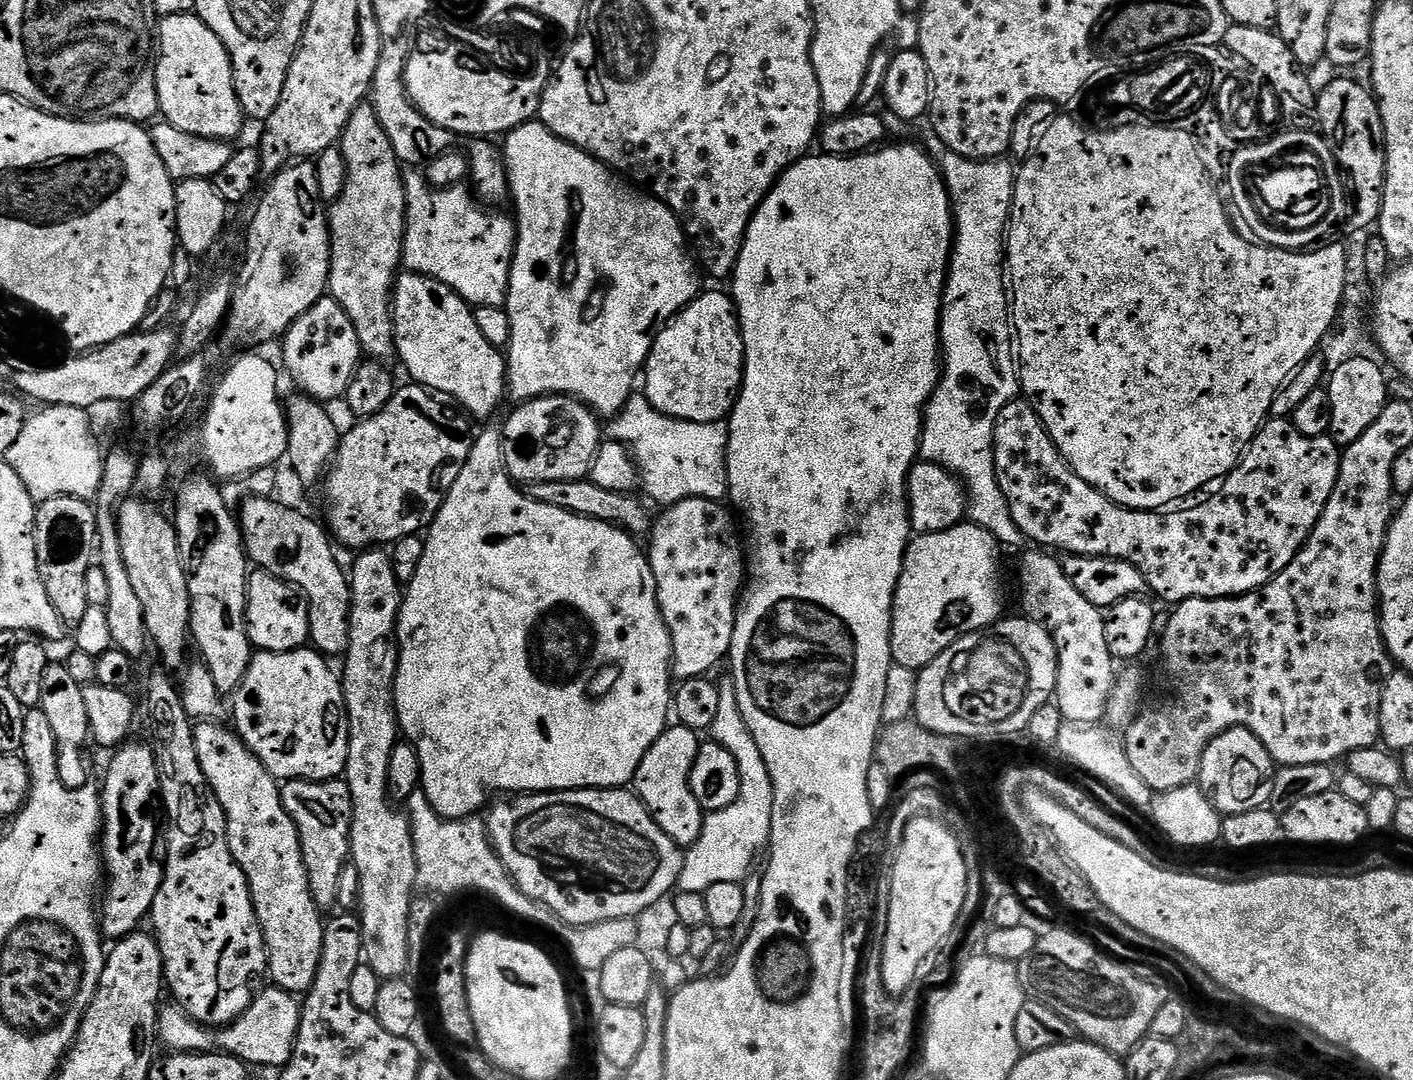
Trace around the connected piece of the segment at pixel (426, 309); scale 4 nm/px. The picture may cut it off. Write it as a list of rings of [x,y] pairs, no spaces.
[[[401,271],[394,284],[393,330],[396,335],[396,355],[399,362],[404,363],[405,370],[412,375],[409,377],[411,377],[415,383],[424,385],[425,388],[431,390],[433,393],[439,394],[441,397],[451,398],[469,417],[492,416],[496,412],[496,407],[500,404],[500,399],[505,399],[506,396],[506,356],[501,349],[499,352],[499,350],[484,337],[484,332],[480,329],[480,324],[476,321],[476,316],[471,311],[475,312],[467,300],[463,300],[454,289],[443,284],[441,280],[437,280],[435,276],[421,276],[419,272]]]

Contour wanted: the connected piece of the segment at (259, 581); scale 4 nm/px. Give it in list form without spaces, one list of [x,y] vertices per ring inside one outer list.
[[[263,570],[248,573],[244,623],[248,625],[248,637],[253,649],[262,652],[289,652],[305,647],[310,640],[308,601],[304,599],[300,589]]]

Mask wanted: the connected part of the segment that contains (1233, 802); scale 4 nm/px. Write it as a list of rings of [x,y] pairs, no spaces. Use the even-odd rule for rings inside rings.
[[[1228,728],[1218,734],[1200,755],[1198,787],[1224,816],[1246,814],[1255,808],[1263,808],[1271,801],[1274,790],[1274,761],[1272,755],[1258,742],[1258,738],[1245,728]]]

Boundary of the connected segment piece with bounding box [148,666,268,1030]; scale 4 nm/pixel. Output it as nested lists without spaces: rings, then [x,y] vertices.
[[[159,666],[152,672],[152,677],[148,680],[148,716],[152,719],[152,724],[156,727],[156,741],[151,741],[150,747],[156,753],[156,765],[160,775],[160,794],[162,808],[168,811],[168,856],[164,860],[164,881],[158,890],[158,898],[154,898],[154,906],[150,913],[150,924],[152,920],[151,931],[156,937],[162,962],[164,963],[164,978],[167,991],[172,991],[171,999],[183,1008],[184,1013],[192,1020],[197,1020],[213,1030],[224,1027],[225,1024],[233,1024],[235,1020],[250,1006],[254,995],[252,988],[252,979],[261,971],[262,973],[268,967],[268,952],[264,949],[264,931],[260,929],[260,923],[256,917],[256,911],[252,905],[252,892],[248,889],[248,879],[246,874],[238,866],[234,854],[228,845],[228,823],[226,814],[214,794],[214,790],[208,784],[206,774],[202,774],[202,762],[198,762],[198,750],[194,746],[194,734],[196,729],[192,717],[186,714],[186,706],[182,706],[180,697],[180,688],[171,680],[169,669]]]

